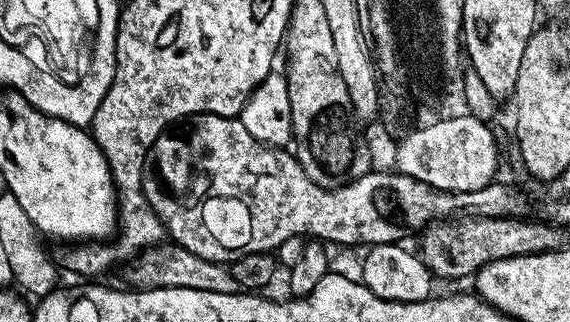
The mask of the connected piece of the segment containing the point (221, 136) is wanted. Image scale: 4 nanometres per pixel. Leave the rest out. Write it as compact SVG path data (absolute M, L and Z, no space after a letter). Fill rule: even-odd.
M196 114L186 124L180 125L176 134L172 132L164 132L160 138L151 146L151 150L147 154L147 163L143 169L143 195L148 204L153 208L153 212L157 214L163 225L166 237L174 245L185 248L189 252L193 252L197 256L201 256L210 262L218 262L220 264L230 264L236 258L241 258L249 253L265 253L275 252L281 244L285 244L285 240L290 238L298 238L306 235L308 230L310 237L315 240L322 240L324 243L331 244L336 242L339 246L363 246L362 248L370 248L373 246L389 246L399 244L404 241L407 230L416 230L422 232L428 226L436 222L445 222L448 220L458 220L460 218L521 218L526 219L527 214L531 210L531 198L523 190L518 190L515 186L510 186L507 182L496 180L490 182L485 188L477 188L469 192L453 192L451 190L435 190L429 184L425 184L421 180L413 180L413 176L405 176L398 172L392 172L390 169L379 170L372 169L370 174L361 175L359 179L353 179L352 182L346 183L335 189L327 189L319 187L306 175L305 168L301 168L299 159L294 153L287 148L276 148L274 146L265 146L253 136L249 136L245 124L239 122L238 117L227 118L224 114Z

